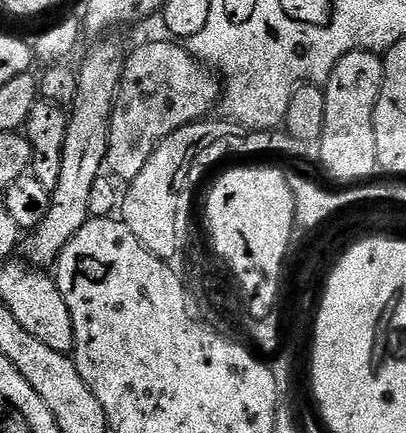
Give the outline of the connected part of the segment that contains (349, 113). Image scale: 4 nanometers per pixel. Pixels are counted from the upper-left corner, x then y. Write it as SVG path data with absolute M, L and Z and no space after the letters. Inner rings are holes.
M355 50L330 72L322 89L326 96L326 128L320 137L319 165L344 184L360 184L378 170L378 143L374 141L374 108L382 92L384 59L375 50Z

